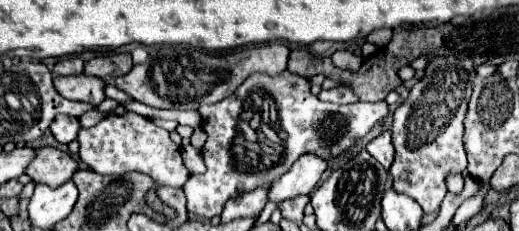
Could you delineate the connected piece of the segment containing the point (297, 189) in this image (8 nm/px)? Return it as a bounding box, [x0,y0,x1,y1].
[268,155,328,205]

